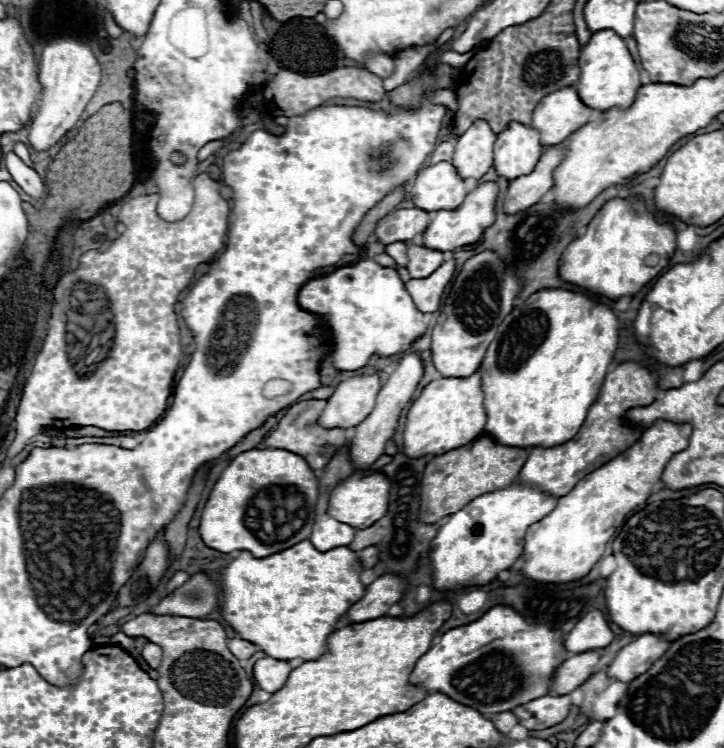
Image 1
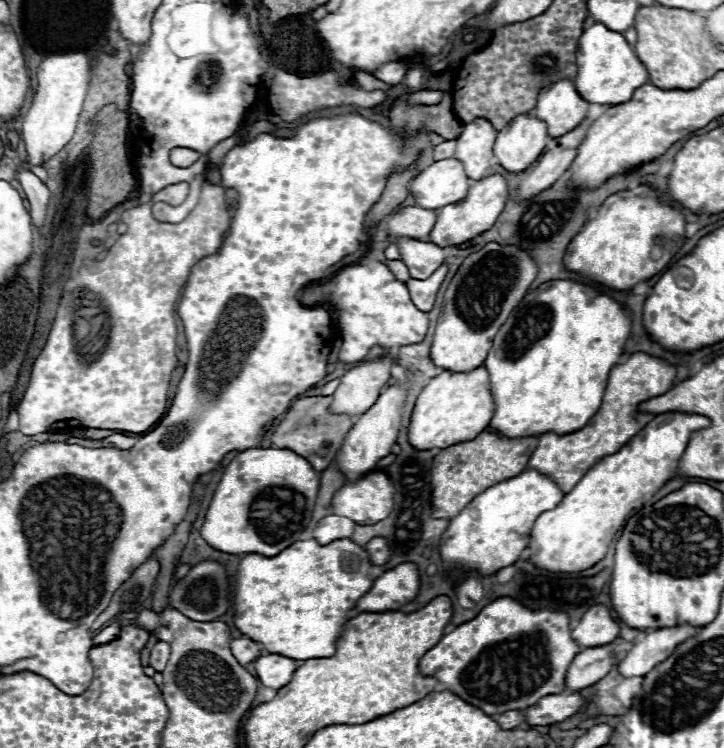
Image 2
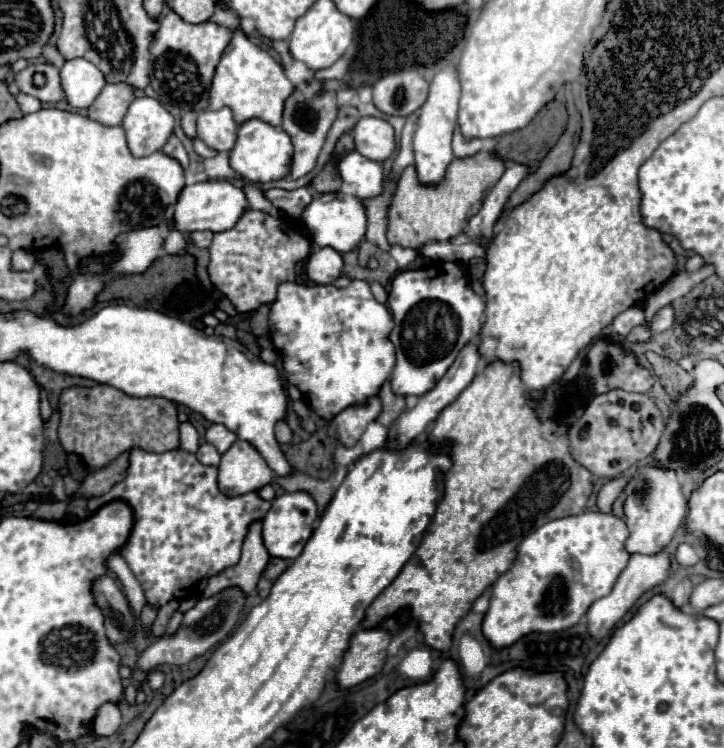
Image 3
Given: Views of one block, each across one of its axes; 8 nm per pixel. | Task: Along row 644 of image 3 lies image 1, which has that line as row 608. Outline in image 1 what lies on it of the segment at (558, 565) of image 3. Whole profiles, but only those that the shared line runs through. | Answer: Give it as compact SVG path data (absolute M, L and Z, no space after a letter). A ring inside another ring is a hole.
M506 606L490 608L480 620L444 632L414 666L410 684L422 686L428 692L442 692L452 700L480 710L482 714L500 714L522 702L530 702L548 692L554 670L562 664L558 654L564 650L560 630L550 630L546 624L528 624L518 612Z

